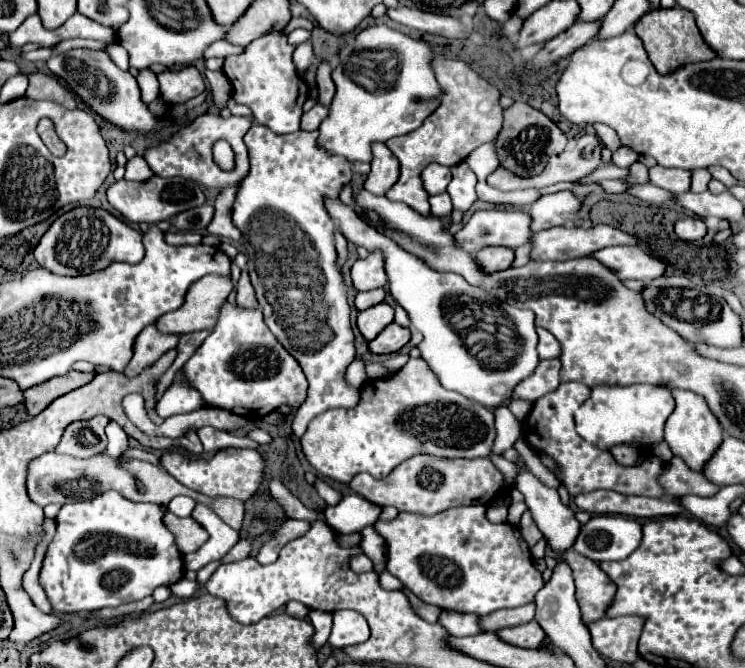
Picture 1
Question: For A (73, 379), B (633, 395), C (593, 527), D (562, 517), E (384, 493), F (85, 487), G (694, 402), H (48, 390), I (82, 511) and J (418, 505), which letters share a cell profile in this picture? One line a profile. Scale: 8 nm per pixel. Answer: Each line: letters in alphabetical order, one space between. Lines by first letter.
A H
B
C
D
E J
F
G
I

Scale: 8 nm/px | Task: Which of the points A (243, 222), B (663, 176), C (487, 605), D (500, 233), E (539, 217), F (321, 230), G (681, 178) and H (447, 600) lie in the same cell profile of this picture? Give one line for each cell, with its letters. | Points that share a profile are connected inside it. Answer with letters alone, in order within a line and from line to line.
A F
B G
C H
D
E

